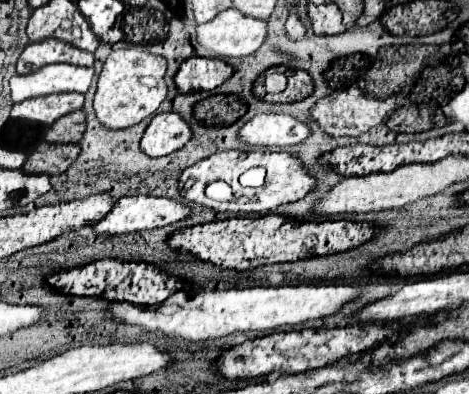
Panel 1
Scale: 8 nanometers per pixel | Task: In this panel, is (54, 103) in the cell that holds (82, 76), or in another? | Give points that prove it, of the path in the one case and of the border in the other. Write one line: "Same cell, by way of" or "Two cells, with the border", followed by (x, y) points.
Two cells, with the border (14, 103), (23, 102), (23, 100), (28, 100), (37, 96), (48, 96), (49, 94), (63, 92), (78, 92), (83, 93), (85, 95)

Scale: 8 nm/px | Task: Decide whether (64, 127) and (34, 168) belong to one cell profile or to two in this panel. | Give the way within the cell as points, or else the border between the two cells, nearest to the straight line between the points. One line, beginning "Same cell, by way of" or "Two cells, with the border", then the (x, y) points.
Two cells, with the border (43, 140), (47, 141), (48, 143), (78, 144)

